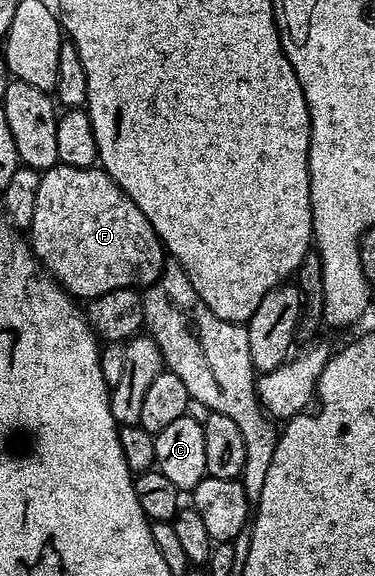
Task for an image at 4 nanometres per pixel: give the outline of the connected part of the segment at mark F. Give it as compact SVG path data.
M59 163L54 170L41 175L30 243L32 252L40 259L44 269L51 272L71 296L84 302L110 294L110 290L152 284L159 278L166 263L166 249L146 216L136 211L136 204L121 193L119 186L99 166L79 168Z

